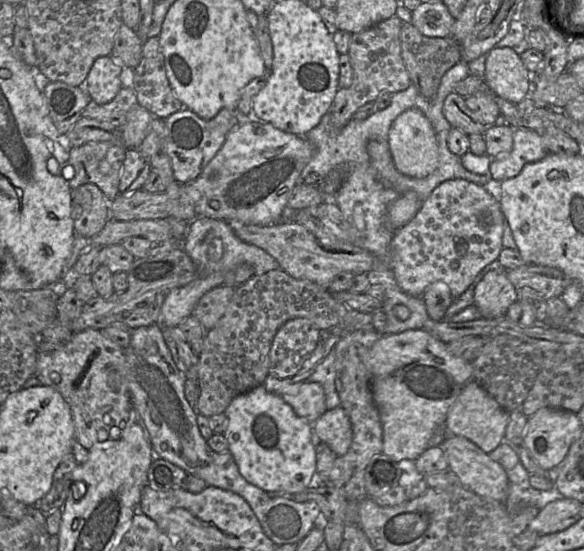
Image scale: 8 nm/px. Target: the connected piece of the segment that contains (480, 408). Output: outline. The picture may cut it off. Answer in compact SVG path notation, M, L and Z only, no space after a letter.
M471 380L464 386L448 411L445 426L449 435L463 436L489 454L505 440L509 413L475 380Z

